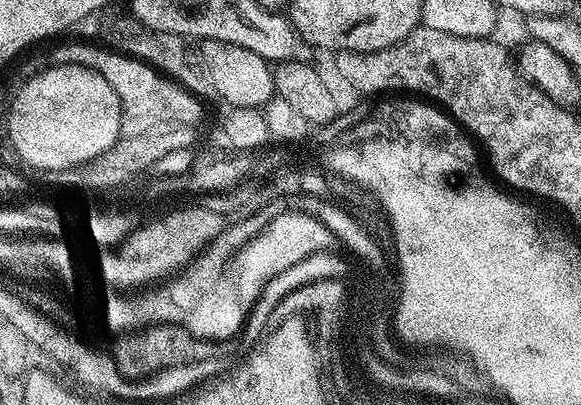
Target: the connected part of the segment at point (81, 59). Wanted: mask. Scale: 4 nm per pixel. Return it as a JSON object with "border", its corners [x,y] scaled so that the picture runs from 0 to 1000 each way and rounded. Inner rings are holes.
{"border":[[[134,96],[136,101],[122,101],[117,111],[102,111],[96,121],[88,121],[81,133],[74,141],[74,160],[86,165],[90,160],[138,160],[139,165],[146,165],[148,170],[158,170],[160,175],[167,175],[167,185],[174,185],[181,195],[181,205],[188,205],[188,215],[194,215],[194,225],[201,235],[201,244],[205,247],[205,262],[208,264],[208,274],[212,277],[212,314],[210,326],[215,328],[220,319],[225,319],[225,328],[239,328],[239,319],[253,319],[253,309],[267,309],[267,299],[294,299],[294,289],[301,289],[301,299],[329,299],[329,289],[344,289],[351,286],[353,274],[349,272],[349,259],[341,249],[339,242],[334,240],[332,232],[327,230],[310,202],[303,198],[296,198],[293,188],[286,188],[277,180],[272,170],[267,170],[265,163],[255,160],[246,148],[241,148],[236,141],[219,138],[210,126],[196,126],[191,121],[176,121],[170,111],[157,111],[164,106],[151,106],[148,99]]]}

